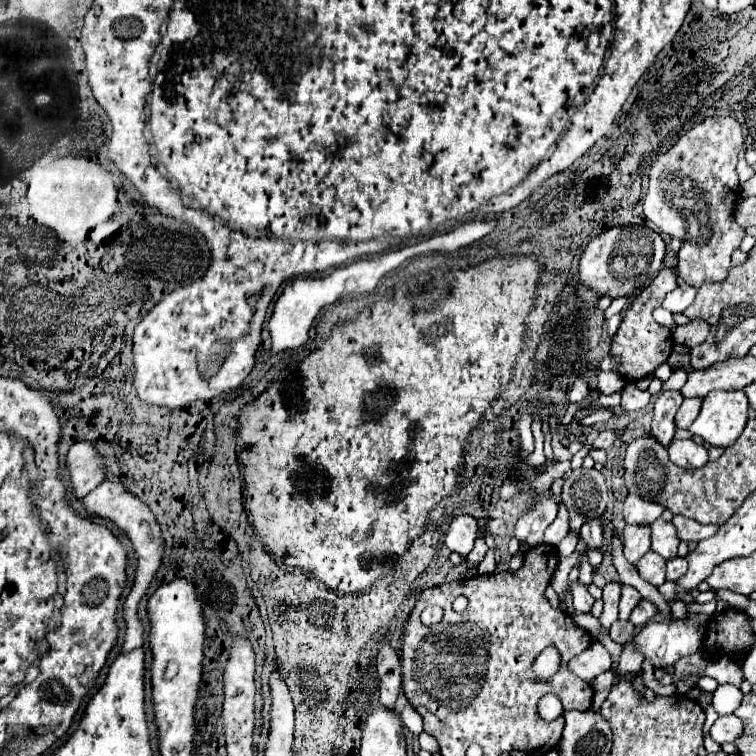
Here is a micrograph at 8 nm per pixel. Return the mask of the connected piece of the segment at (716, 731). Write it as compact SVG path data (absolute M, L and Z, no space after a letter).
M725 715L719 717L713 727L711 727L711 737L717 743L733 743L735 739L739 739L743 735L743 721L735 715Z

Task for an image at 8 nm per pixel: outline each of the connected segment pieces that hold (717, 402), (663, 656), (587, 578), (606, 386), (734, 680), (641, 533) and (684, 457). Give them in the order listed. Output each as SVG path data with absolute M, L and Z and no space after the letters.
M715 391L701 403L701 413L689 427L693 435L703 437L715 447L729 447L741 435L749 419L749 403L743 391Z
M689 617L675 621L651 621L635 635L635 643L643 657L655 667L671 667L681 657L701 649L703 633L699 633L699 627L701 623Z
M583 553L583 555L579 557L579 567L581 567L579 581L581 581L583 585L591 585L591 577L593 577L593 573L591 573L591 565L589 565L589 561L587 561L587 553Z
M597 369L595 371L588 370L583 376L583 380L588 385L592 380L597 381L599 385L599 391L603 395L611 395L611 393L619 393L623 389L623 377L609 371L609 373L603 373L603 371Z
M719 657L719 659L711 661L711 665L707 665L707 669L703 673L713 677L717 683L731 683L735 687L741 687L741 681L743 681L743 673L741 673L739 665L733 665L733 661L729 657Z
M627 525L623 531L625 557L629 563L639 561L651 547L651 527L649 525Z
M673 439L667 451L669 451L671 463L683 469L699 469L709 461L707 449L695 443L693 439Z

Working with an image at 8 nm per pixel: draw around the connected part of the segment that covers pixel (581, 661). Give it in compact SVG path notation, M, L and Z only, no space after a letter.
M591 643L591 647L585 653L569 661L569 671L585 681L593 681L599 673L609 669L611 669L611 655L601 643Z

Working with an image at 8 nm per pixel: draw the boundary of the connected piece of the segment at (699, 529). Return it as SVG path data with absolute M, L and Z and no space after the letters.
M675 515L673 517L673 525L677 529L677 537L685 543L691 543L691 541L701 541L701 539L707 539L711 535L717 533L717 525L701 525L693 519L687 519L683 515Z

